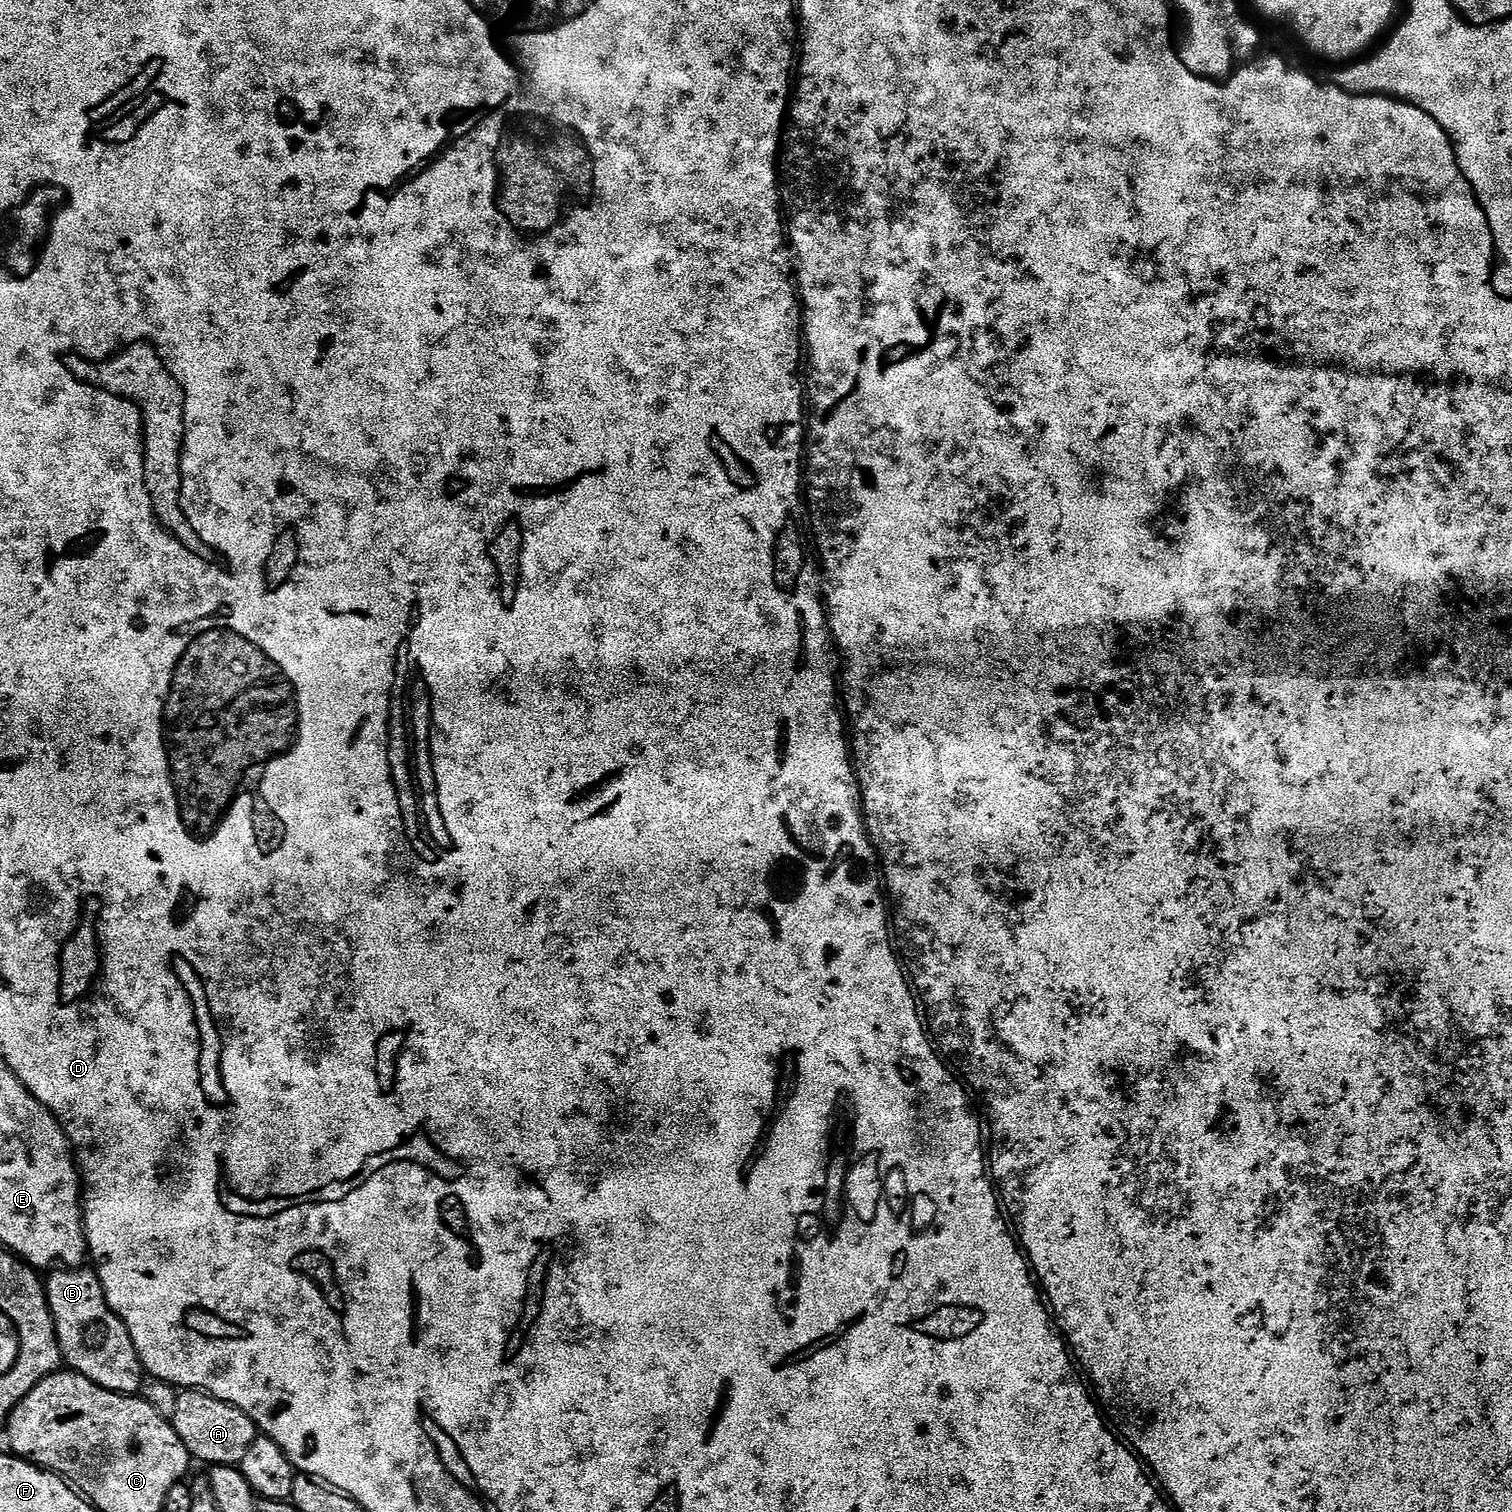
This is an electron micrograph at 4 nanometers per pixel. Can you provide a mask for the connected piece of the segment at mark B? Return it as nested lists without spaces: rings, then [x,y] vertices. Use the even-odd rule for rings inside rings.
[[[88,1266],[57,1267],[47,1273],[44,1289],[56,1323],[63,1363],[111,1392],[139,1393],[146,1381],[144,1363],[130,1338],[130,1330],[106,1302],[104,1287],[95,1271]]]

